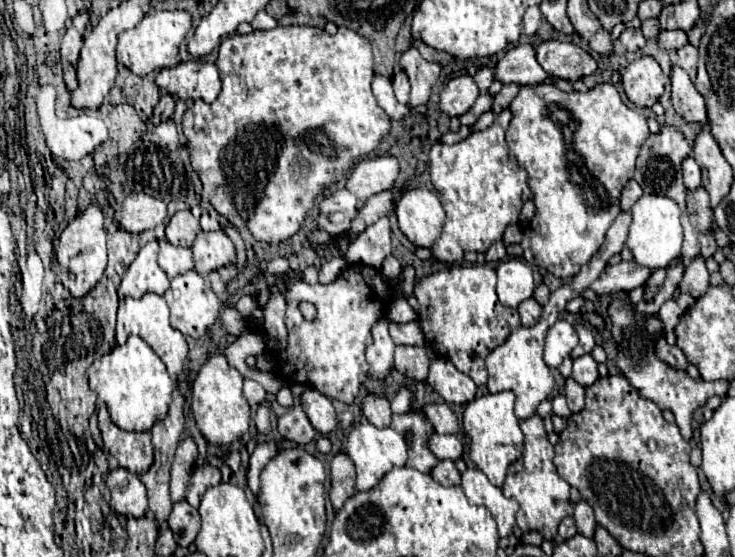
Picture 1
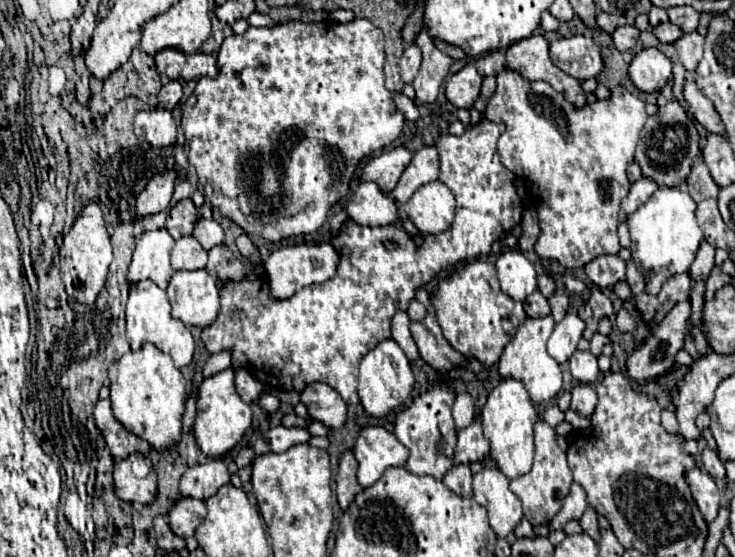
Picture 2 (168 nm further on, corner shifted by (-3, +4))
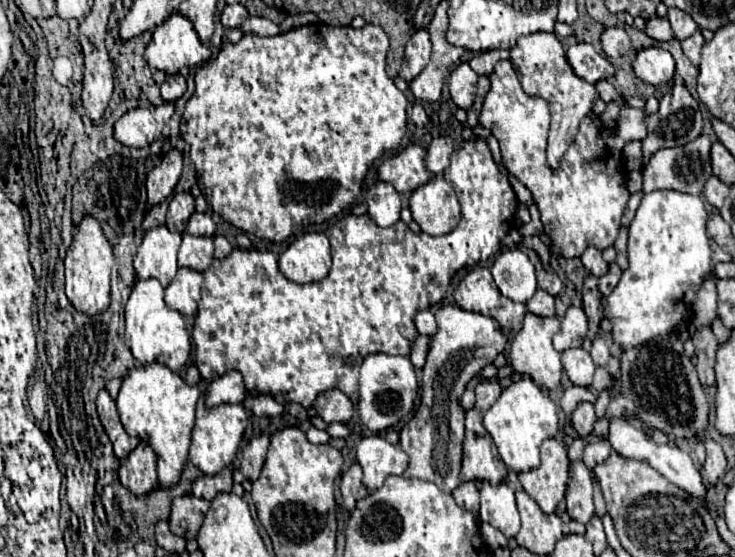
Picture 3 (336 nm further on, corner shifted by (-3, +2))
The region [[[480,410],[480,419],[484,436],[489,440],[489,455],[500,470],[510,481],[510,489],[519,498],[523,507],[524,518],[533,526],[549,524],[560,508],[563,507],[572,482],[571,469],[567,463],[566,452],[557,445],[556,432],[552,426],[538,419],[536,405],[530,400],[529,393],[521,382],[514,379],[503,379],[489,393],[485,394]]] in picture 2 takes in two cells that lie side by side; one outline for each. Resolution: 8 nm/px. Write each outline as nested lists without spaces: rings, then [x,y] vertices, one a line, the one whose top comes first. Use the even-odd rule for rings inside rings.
[[[503,379],[484,397],[479,417],[484,436],[489,440],[489,455],[497,464],[497,469],[511,481],[531,470],[535,453],[534,424],[538,420],[537,407],[531,403],[523,384],[514,379]]]
[[[538,419],[534,424],[534,446],[531,470],[527,474],[512,478],[509,486],[520,500],[524,518],[533,526],[539,526],[549,524],[550,520],[560,512],[574,480],[567,463],[566,452],[557,445],[555,430],[542,419]]]

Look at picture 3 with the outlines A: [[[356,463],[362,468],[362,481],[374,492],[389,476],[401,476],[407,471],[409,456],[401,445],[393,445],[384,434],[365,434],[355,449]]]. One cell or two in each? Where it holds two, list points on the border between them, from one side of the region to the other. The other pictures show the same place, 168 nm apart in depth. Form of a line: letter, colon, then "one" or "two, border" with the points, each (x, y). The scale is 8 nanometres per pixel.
A: one

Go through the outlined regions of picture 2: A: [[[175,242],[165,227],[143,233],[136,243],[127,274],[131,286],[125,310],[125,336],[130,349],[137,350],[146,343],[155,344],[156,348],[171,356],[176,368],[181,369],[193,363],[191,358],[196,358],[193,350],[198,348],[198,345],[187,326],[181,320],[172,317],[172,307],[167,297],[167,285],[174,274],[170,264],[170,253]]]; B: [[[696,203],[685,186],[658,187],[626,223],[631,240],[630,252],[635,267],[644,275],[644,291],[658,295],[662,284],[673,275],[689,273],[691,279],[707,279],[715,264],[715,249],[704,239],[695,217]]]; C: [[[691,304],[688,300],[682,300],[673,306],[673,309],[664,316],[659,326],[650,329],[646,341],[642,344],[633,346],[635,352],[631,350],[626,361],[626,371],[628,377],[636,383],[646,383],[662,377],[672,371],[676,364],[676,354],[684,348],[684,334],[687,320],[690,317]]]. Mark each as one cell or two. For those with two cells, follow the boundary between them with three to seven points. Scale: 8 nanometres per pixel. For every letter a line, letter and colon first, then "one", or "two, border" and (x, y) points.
A: two, border (131, 285), (141, 279), (151, 279), (161, 288), (165, 289)
B: two, border (703, 238), (698, 245), (688, 272)
C: one

